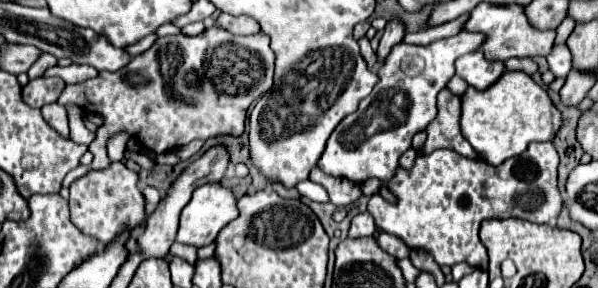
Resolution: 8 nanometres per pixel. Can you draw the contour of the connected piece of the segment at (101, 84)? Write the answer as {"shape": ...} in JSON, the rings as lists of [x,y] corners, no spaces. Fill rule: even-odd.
{"shape":[[[214,25],[196,37],[160,37],[148,51],[136,55],[126,67],[114,73],[102,71],[94,79],[68,85],[58,103],[80,107],[82,91],[84,101],[88,101],[86,109],[90,113],[100,113],[104,123],[98,127],[96,139],[90,143],[90,153],[94,155],[92,165],[70,171],[62,187],[69,187],[88,169],[108,167],[106,143],[118,133],[130,133],[156,153],[170,151],[194,139],[216,137],[220,133],[240,135],[244,131],[248,105],[272,87],[272,73],[274,53],[266,35],[258,33],[240,37]]]}

